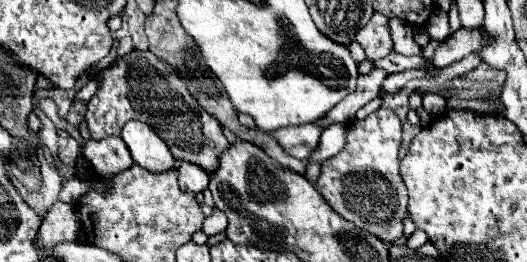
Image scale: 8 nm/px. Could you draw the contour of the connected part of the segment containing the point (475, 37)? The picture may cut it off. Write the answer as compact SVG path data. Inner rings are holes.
M461 28L451 38L447 38L445 42L439 44L431 62L435 64L435 68L445 68L445 66L465 58L467 54L477 52L477 48L483 48L485 44L487 44L487 36L483 30L469 32L467 28Z

